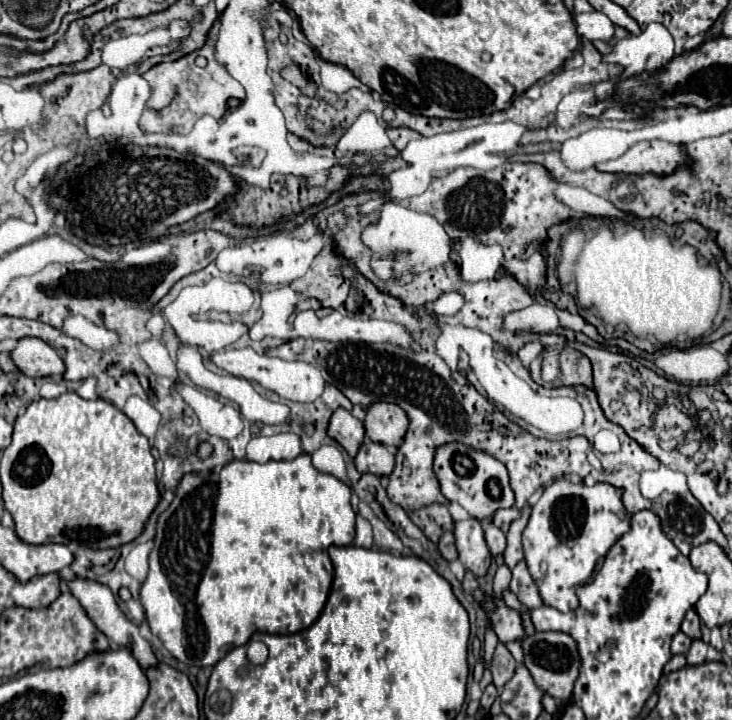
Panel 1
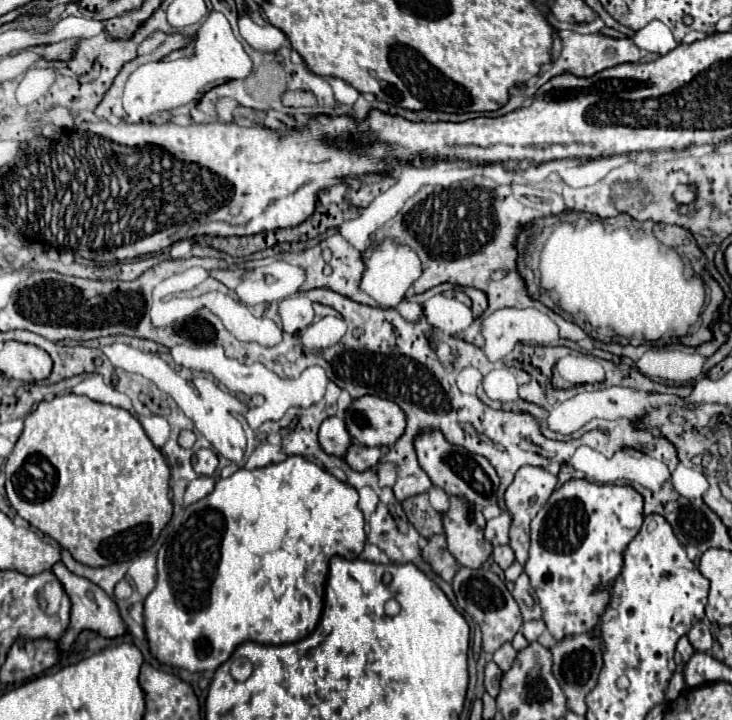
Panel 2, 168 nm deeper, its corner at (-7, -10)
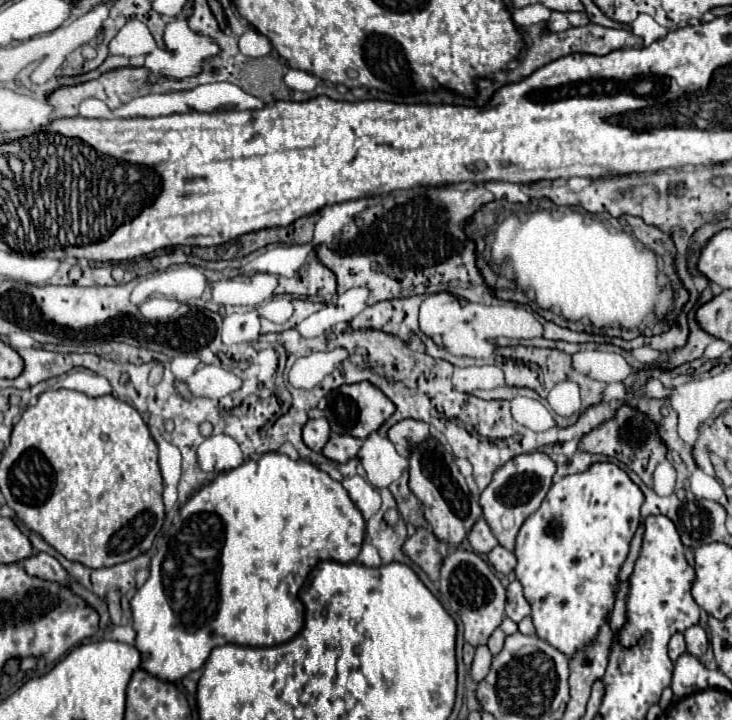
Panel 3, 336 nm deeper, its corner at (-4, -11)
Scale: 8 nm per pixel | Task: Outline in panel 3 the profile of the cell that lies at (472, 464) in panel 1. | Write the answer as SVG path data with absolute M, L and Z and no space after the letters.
M411 418L399 420L387 432L387 438L393 442L395 450L405 458L409 456L409 448L415 444L421 444L427 436L429 436L429 426L425 422L411 420Z

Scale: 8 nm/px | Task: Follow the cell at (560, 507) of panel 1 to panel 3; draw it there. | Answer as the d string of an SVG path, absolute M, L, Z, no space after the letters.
M595 462L591 464L585 472L577 472L577 474L571 474L571 476L563 476L561 480L557 480L549 494L545 496L541 508L537 512L533 512L525 524L519 528L519 534L517 534L517 548L515 548L515 556L517 556L517 566L515 566L515 574L517 574L517 580L521 582L523 586L523 594L525 594L525 600L529 602L531 606L531 618L533 618L533 624L535 624L535 630L537 630L537 636L545 642L549 642L551 646L555 646L557 650L561 650L567 658L573 656L573 652L577 652L577 648L583 648L585 644L589 644L589 640L593 640L593 636L597 636L601 624L605 624L605 620L609 618L611 610L613 610L613 602L615 602L615 586L619 584L617 576L619 576L619 570L621 570L621 564L625 562L627 554L629 554L629 544L631 544L631 538L641 522L641 514L639 514L639 508L643 504L643 492L639 490L639 486L627 476L625 470L621 470L617 464L613 462Z

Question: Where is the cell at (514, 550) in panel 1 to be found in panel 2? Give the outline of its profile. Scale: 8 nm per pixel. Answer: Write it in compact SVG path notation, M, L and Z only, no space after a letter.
M522 467L516 477L514 477L514 483L506 489L504 493L504 503L512 515L512 525L510 525L510 547L514 549L516 553L516 561L520 565L524 565L528 561L528 547L530 547L530 523L532 519L536 517L536 513L544 507L544 503L550 499L552 491L556 487L556 475L552 475L550 471L546 469L540 469L540 467Z

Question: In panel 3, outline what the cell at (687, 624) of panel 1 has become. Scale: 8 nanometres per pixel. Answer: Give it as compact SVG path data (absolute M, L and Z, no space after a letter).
M691 626L687 632L685 632L685 644L687 644L687 652L691 656L697 656L701 658L705 652L707 652L707 634L701 626Z

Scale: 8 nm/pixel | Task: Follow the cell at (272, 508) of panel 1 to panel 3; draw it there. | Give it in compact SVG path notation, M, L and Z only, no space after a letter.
M267 452L257 460L245 460L245 464L219 474L215 480L211 480L207 486L199 488L181 508L181 520L177 522L173 534L157 550L157 554L151 558L149 566L149 578L147 582L137 588L135 596L131 598L131 612L133 612L133 630L137 632L135 648L141 652L141 668L149 674L167 680L177 682L183 676L187 676L191 670L197 670L205 664L207 656L215 646L223 644L241 644L241 646L275 646L291 640L301 628L303 628L303 604L299 600L299 588L303 586L309 572L321 562L321 560L335 560L335 562L351 562L359 556L361 544L365 536L365 520L359 512L359 508L349 498L347 490L341 486L341 482L333 480L327 472L319 470L307 460L291 460L289 456L281 452Z

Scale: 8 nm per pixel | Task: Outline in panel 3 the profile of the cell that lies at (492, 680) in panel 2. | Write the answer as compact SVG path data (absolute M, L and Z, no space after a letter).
M485 644L475 648L475 658L473 658L473 664L471 664L471 678L475 682L481 682L487 676L489 668L491 668L491 658L493 656L491 656L491 652Z

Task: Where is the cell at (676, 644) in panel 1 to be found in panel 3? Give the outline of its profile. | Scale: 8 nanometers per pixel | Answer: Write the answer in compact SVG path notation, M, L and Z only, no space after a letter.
M673 634L669 640L669 658L677 660L685 652L685 640L683 634Z

